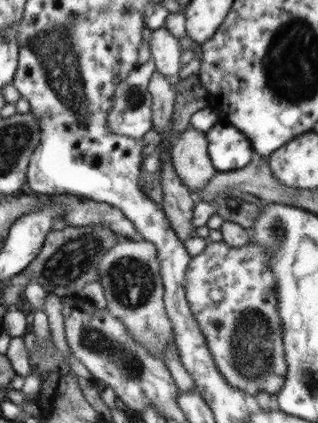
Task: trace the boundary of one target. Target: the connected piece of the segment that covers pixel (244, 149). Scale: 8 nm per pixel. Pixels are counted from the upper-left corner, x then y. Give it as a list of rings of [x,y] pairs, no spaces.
[[[227,122],[215,123],[207,132],[208,153],[219,172],[231,172],[245,167],[254,150],[250,140]]]

